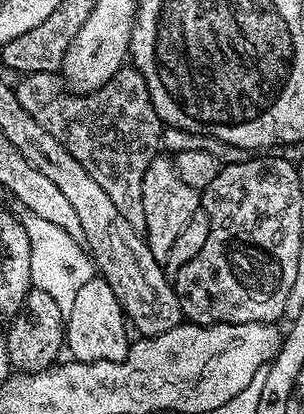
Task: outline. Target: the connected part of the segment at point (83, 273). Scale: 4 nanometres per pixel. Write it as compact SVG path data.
M25 211L20 218L23 228L28 232L30 241L30 284L33 289L48 292L52 300L56 300L56 308L60 308L63 316L72 312L72 304L76 301L76 292L88 284L96 276L96 267L85 245L79 239L68 236L64 228L36 216L36 212Z

